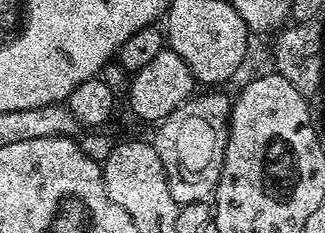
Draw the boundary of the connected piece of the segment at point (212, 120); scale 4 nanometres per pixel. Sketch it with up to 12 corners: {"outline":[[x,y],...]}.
{"outline":[[200,93],[152,137],[179,206],[213,198],[231,98]]}

